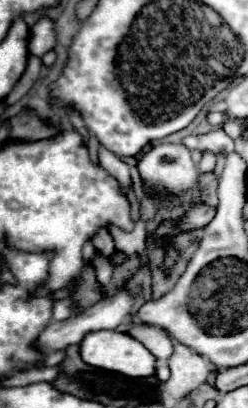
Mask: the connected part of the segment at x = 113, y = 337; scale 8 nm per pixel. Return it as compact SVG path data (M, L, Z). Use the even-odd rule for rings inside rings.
M95 331L79 343L79 355L87 365L123 373L127 377L149 377L155 373L155 357L127 333Z

